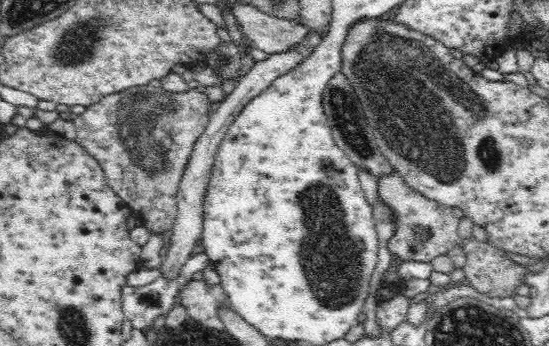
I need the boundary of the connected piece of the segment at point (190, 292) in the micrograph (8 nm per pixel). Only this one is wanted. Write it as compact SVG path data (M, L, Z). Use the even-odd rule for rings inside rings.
M193 277L184 282L177 296L178 306L189 319L212 330L224 330L219 311L229 308L229 300L220 284Z

